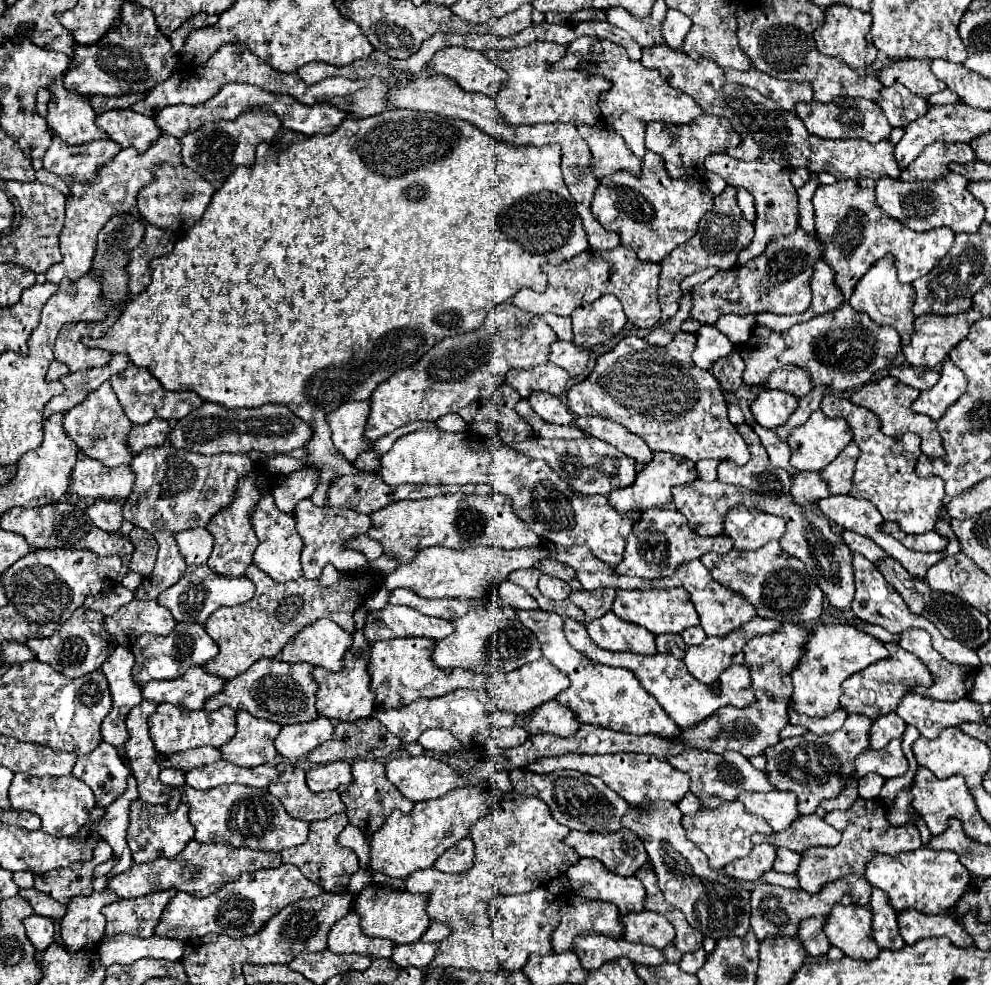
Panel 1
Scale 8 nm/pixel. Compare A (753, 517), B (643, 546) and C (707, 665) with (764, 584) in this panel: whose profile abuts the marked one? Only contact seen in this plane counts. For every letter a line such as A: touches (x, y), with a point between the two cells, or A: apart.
A: touches (755, 549)
B: touches (706, 553)
C: touches (769, 617)

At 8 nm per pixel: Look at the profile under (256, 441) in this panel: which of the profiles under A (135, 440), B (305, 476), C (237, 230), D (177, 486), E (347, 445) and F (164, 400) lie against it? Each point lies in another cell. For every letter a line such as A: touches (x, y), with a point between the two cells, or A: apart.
A: touches (167, 434)
B: apart
C: touches (269, 403)
D: touches (202, 454)
E: apart
F: touches (190, 412)

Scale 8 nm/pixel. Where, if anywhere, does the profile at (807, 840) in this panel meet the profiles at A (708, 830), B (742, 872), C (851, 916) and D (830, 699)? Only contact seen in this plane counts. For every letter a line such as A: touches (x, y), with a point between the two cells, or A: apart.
A: touches (760, 833)
B: touches (766, 843)
C: apart
D: apart

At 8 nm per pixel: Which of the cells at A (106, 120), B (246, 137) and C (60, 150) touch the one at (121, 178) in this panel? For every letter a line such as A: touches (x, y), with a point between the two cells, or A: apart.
A: touches (142, 151)
B: touches (180, 151)
C: touches (97, 171)

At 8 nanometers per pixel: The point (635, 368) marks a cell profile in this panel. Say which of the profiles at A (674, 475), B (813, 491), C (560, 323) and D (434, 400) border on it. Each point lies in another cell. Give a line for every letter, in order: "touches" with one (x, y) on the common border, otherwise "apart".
A: touches (677, 454)
B: apart
C: apart
D: apart

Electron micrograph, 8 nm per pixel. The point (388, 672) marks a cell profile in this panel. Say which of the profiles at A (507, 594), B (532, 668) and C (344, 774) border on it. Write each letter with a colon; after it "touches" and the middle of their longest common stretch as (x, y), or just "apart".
A: apart
B: touches (486, 682)
C: apart

